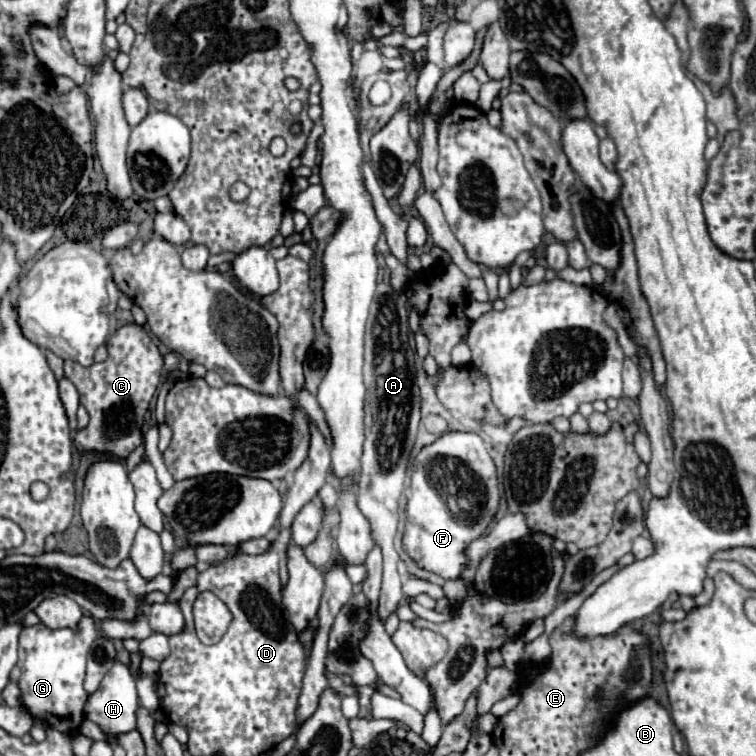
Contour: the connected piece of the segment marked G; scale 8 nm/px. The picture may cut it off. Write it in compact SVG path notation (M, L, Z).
M87 615L79 621L77 629L49 629L45 625L23 627L19 635L19 661L17 667L21 669L19 689L21 701L27 713L43 721L45 725L65 733L71 737L79 731L83 723L83 707L87 703L87 691L83 689L85 665L87 665L87 651L91 643L99 637L95 621Z

